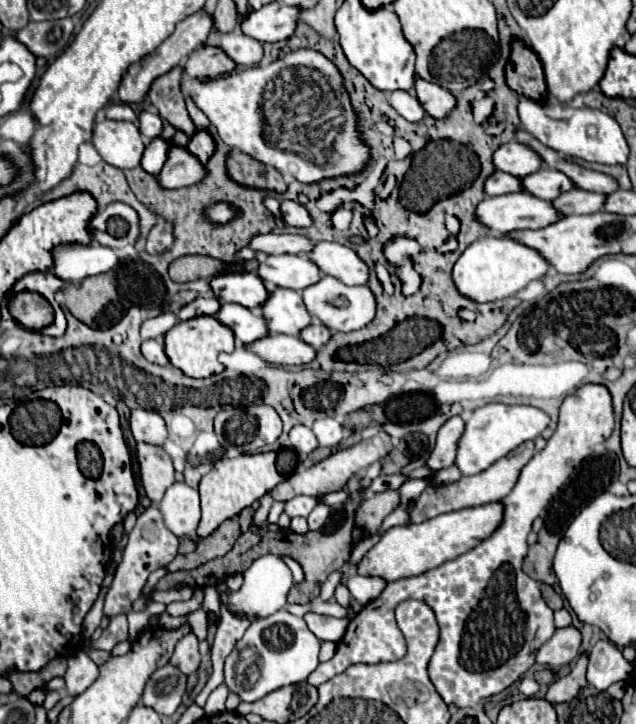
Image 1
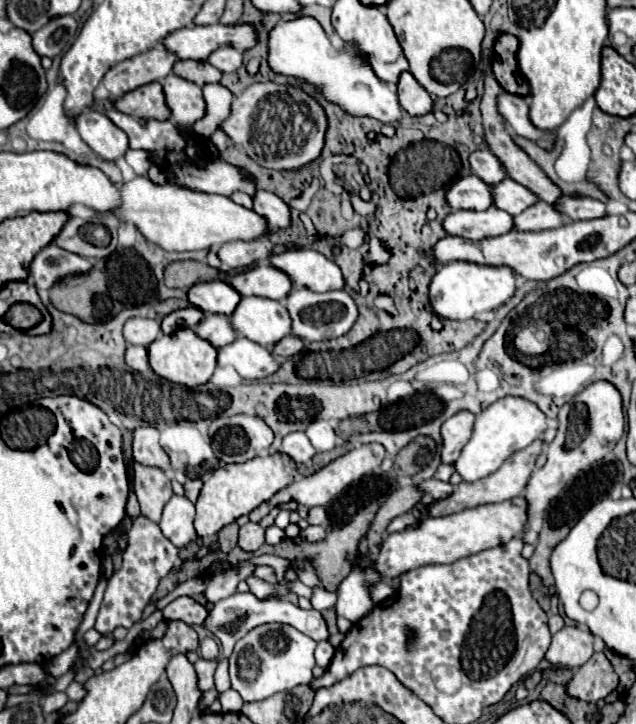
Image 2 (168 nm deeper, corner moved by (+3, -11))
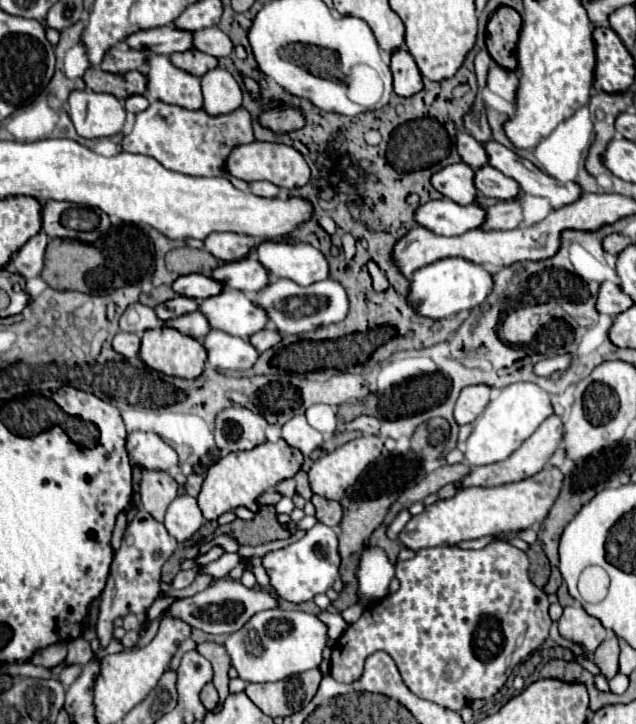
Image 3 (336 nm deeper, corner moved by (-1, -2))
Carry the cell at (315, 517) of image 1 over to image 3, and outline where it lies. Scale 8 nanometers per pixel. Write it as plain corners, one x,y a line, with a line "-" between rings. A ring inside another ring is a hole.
316,522
304,538
292,542
292,548
284,550
284,558
280,558
282,550
268,552
264,556
264,568
270,576
270,584
276,590
276,594
288,602
300,604
306,600
312,600
316,594
326,592
332,582
338,578
338,566
340,566
340,556
338,556
338,538
336,530

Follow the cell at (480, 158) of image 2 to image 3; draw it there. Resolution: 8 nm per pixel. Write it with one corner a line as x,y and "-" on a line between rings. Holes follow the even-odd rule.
466,130
458,132
456,148
458,148
458,154
462,156
462,160
468,166
472,166
474,170
488,166
488,154
486,154
484,146
480,142
476,142
476,138
472,138
472,134
468,134

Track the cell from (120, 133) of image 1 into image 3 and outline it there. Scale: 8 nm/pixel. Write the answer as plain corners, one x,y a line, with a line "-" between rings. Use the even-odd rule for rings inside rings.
92,90
72,92
68,98
68,114
82,138
114,136
126,122
122,100
112,94
98,94

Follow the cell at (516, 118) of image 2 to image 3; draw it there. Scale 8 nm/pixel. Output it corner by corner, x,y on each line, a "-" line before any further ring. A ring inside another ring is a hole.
492,66
488,72
488,88
502,96
504,100
516,104
516,86
518,86
518,72
504,70
500,66

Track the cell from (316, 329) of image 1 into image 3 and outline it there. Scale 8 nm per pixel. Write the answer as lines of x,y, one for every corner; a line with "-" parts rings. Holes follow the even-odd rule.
268,324
264,330
256,332
256,334
250,338
250,342
254,344
254,348
260,350
260,352
270,350
270,348
276,346
276,342
280,342
280,340
282,340
282,336
280,336
280,332
278,332
272,324

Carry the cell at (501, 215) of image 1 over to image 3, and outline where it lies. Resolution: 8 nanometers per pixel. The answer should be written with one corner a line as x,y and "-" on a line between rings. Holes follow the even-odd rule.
448,198
426,202
414,212
416,222
420,226
440,236
456,236
480,228
484,224
484,214
486,208
478,206
476,202
460,206

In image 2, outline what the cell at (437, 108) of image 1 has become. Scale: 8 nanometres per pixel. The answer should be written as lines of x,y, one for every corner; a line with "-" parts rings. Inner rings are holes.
404,71
398,79
398,101
410,115
426,115
432,111
432,97
408,71

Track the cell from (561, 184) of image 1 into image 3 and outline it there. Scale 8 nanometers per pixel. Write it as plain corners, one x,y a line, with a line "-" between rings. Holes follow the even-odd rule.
484,166
484,168
476,170
474,184
476,184
476,190
482,192
484,196
498,198
498,200
514,200
522,194
522,190
520,190
520,186
516,186
514,178
500,174
500,170
496,170
492,166

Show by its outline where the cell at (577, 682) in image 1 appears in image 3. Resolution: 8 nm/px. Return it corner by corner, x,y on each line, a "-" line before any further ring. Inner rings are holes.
610,634
610,638
606,638
594,652
592,656
592,662
600,668
600,674
606,676
608,680
616,676
618,672
618,654
620,654
620,648
618,648
618,638
614,634

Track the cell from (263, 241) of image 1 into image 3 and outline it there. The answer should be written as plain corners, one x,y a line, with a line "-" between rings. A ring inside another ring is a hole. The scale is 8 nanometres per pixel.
232,232
210,234
204,242
206,242
206,250
224,262
242,260
256,246
254,238
248,238
246,234
232,234

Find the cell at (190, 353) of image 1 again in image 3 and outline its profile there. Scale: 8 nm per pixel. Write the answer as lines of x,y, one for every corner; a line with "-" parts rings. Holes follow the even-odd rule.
164,326
144,332
140,356
152,370
158,370
162,374
198,378
204,370
208,352
200,340

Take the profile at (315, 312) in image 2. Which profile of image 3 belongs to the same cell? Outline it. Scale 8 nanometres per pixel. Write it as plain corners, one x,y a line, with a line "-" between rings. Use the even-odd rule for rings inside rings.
332,278
316,282
306,288
298,286
296,282
274,280
254,296
254,302
268,312
270,322
276,324
280,334
310,332
310,330
316,330
328,324
342,322
348,316
348,294
344,286

